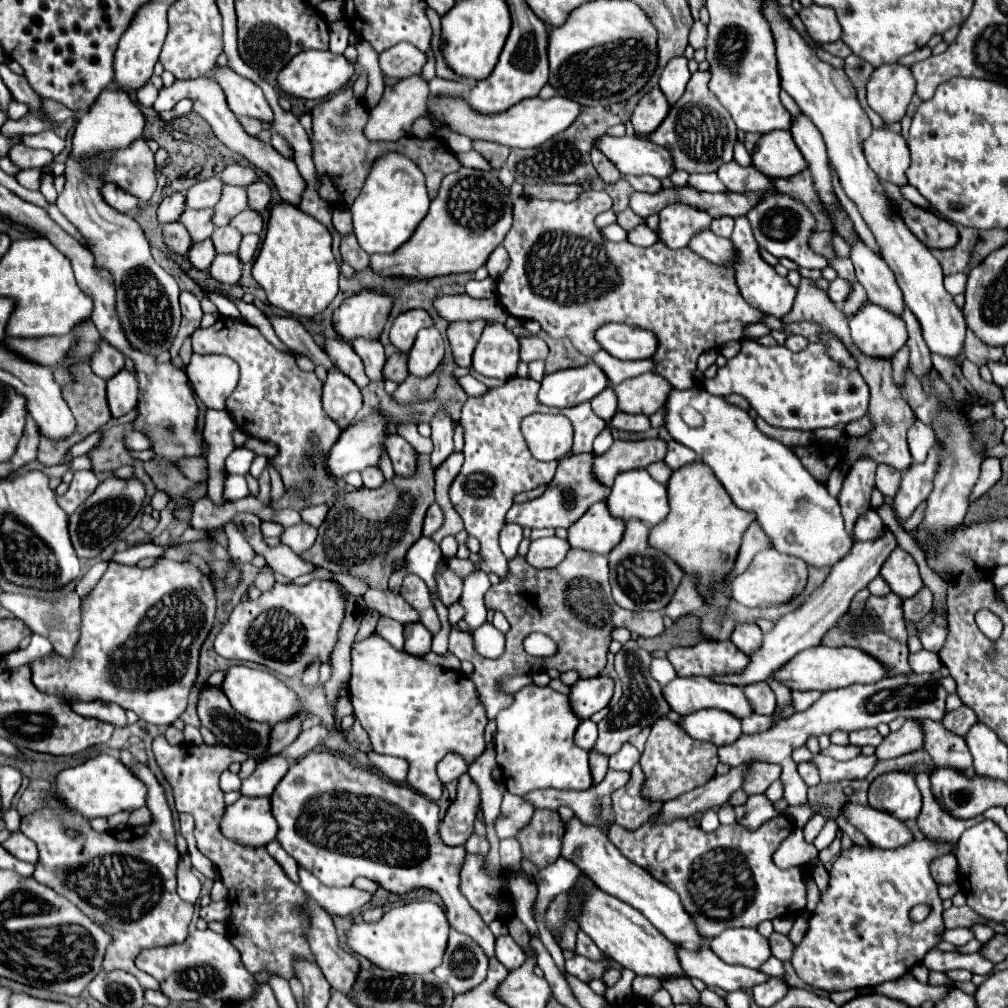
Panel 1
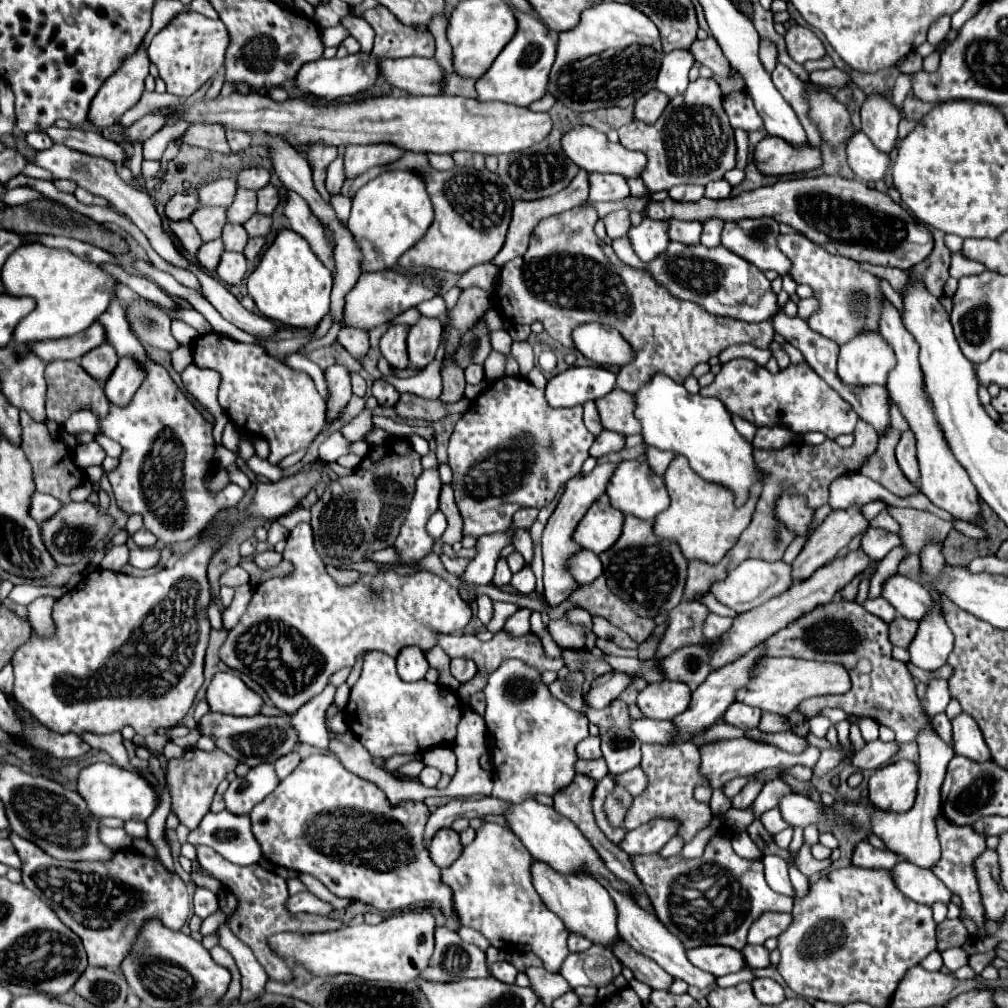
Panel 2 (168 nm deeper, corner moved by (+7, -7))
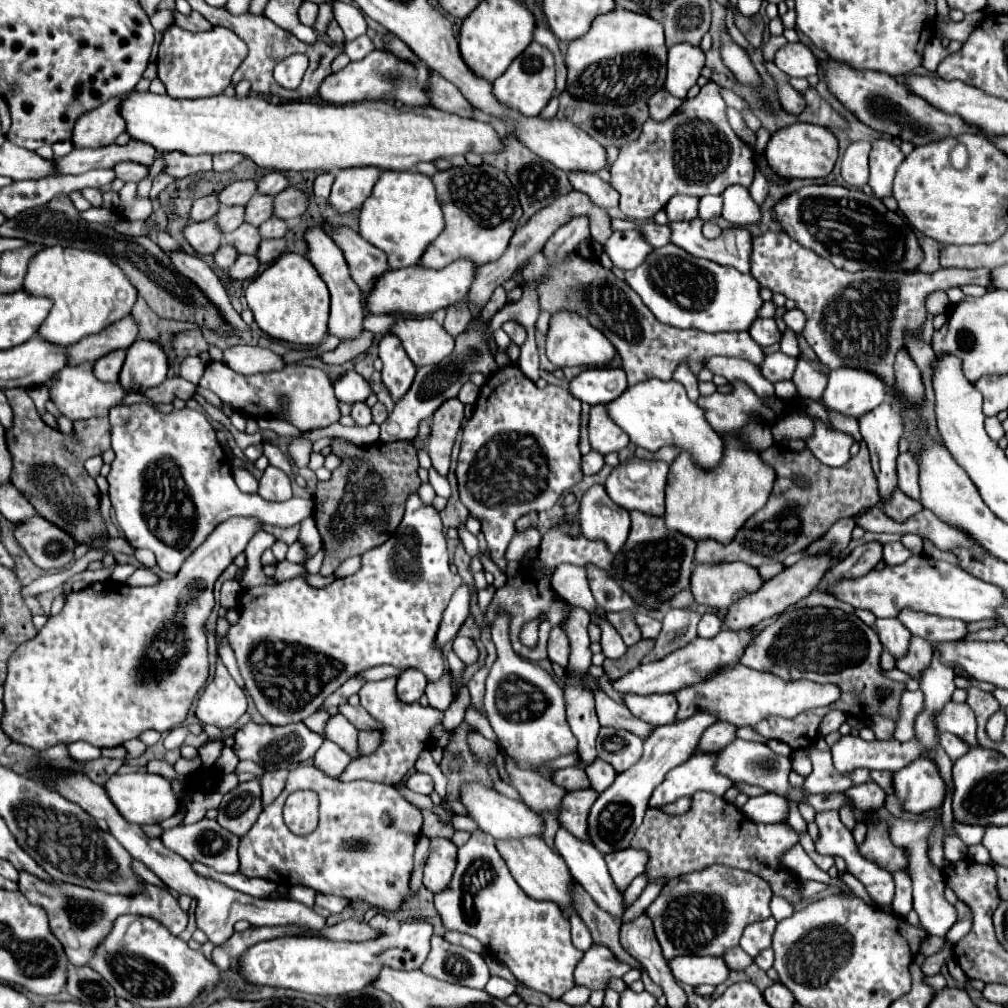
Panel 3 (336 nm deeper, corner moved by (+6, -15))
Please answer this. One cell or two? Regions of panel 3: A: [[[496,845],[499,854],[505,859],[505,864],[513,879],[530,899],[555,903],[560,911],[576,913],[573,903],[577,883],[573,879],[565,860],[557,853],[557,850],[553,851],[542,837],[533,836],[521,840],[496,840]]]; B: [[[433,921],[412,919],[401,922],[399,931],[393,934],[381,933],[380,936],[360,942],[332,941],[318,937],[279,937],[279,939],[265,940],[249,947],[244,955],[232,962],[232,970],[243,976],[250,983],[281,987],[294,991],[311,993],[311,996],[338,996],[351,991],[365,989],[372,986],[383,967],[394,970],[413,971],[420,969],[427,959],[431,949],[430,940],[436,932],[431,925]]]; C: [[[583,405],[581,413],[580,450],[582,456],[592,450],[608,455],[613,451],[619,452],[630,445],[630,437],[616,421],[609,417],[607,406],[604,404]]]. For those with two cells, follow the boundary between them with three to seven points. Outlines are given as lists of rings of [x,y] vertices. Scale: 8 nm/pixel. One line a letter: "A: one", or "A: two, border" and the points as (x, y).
A: one
B: one
C: two, border (590, 411), (587, 436), (592, 449)

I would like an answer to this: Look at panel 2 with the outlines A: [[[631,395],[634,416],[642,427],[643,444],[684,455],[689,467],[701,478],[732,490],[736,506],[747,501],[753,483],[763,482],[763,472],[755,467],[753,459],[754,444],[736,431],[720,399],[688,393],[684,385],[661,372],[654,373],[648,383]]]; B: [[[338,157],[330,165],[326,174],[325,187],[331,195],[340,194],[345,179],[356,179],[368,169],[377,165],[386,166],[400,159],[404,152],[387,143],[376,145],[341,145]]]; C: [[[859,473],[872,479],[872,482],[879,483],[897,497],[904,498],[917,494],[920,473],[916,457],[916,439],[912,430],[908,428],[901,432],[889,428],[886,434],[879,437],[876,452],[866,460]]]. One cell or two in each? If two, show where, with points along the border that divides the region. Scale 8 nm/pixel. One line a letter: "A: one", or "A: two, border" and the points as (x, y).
A: one
B: two, border (347, 146), (342, 153), (343, 175), (346, 178)
C: two, border (901, 432), (894, 447), (895, 460), (901, 472), (912, 483), (917, 485)

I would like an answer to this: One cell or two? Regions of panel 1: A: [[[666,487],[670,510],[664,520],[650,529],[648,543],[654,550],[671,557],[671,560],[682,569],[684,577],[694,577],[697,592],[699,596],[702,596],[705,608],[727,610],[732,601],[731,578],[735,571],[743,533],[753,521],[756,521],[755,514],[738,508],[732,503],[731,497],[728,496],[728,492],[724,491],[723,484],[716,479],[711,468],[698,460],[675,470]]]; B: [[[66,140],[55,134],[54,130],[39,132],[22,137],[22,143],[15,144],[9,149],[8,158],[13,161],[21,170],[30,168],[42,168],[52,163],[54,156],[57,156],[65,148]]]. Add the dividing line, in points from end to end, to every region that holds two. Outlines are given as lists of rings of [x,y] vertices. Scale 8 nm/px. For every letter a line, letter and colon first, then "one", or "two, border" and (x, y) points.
A: one
B: two, border (22, 142), (29, 147), (46, 148), (54, 155)

